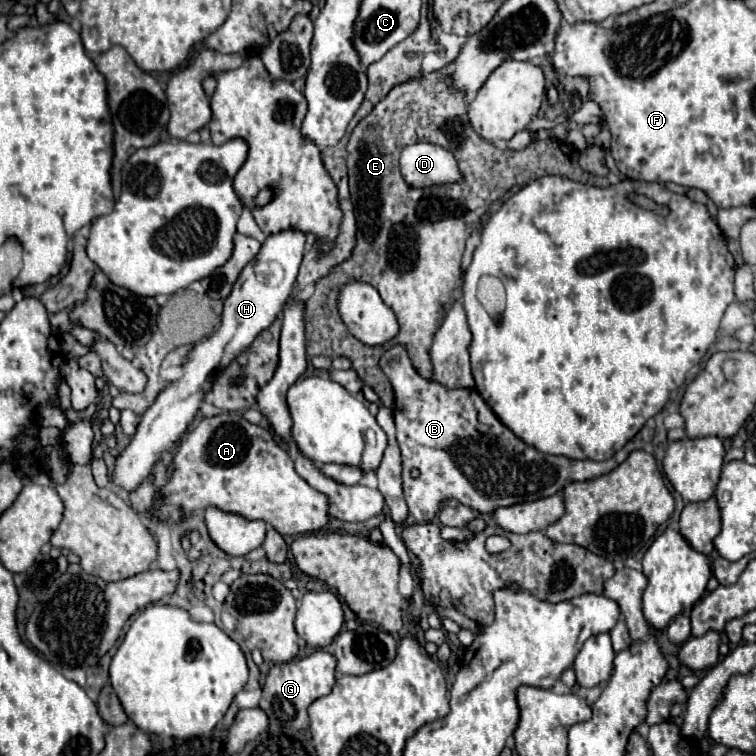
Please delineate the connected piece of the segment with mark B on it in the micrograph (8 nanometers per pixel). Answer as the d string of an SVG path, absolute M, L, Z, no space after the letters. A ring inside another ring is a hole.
M396 344L386 350L380 358L380 368L390 378L394 388L394 422L396 440L402 454L402 488L408 510L416 522L430 522L440 510L442 500L458 500L480 514L490 514L496 512L496 508L548 498L558 494L570 480L584 482L608 474L634 448L642 448L654 436L654 430L642 428L616 456L604 462L542 454L540 450L524 444L506 426L500 436L482 434L466 416L460 414L458 406L472 404L470 398L466 400L462 390L446 390L434 380L424 380L412 368L404 346ZM410 468L418 468L420 478L412 480Z

